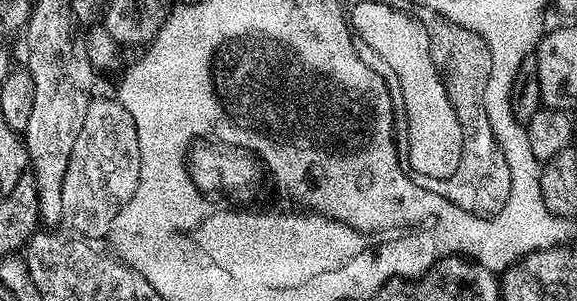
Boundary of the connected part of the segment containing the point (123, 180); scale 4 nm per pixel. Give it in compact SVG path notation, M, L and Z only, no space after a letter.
M90 98L83 129L75 137L67 177L63 177L64 222L74 227L78 236L101 241L108 236L119 209L131 201L139 185L139 137L131 113L116 98Z

